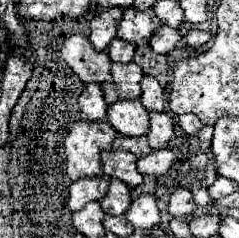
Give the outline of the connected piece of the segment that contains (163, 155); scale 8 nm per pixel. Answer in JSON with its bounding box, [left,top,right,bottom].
[138,149,174,177]

